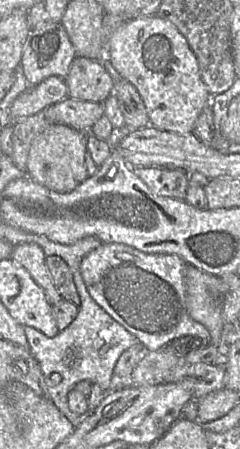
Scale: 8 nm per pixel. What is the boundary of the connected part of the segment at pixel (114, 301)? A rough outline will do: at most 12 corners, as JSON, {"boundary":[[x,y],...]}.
{"boundary":[[102,243],[80,271],[95,302],[154,351],[211,342],[186,309],[186,265]]}

